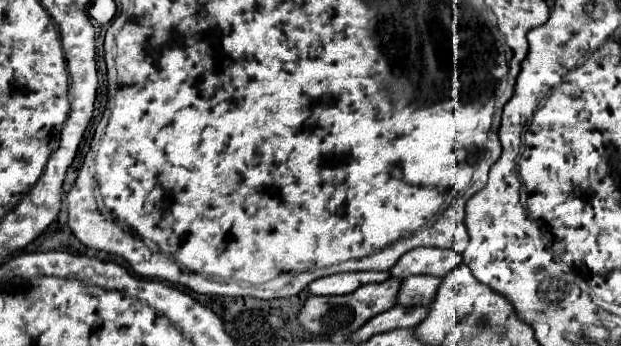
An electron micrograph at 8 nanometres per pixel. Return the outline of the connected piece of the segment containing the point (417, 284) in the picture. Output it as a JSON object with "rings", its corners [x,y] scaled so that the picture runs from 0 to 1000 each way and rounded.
{"rings":[[[659,798],[646,821],[639,879],[646,884],[691,884],[700,861],[710,809],[700,798]]]}

